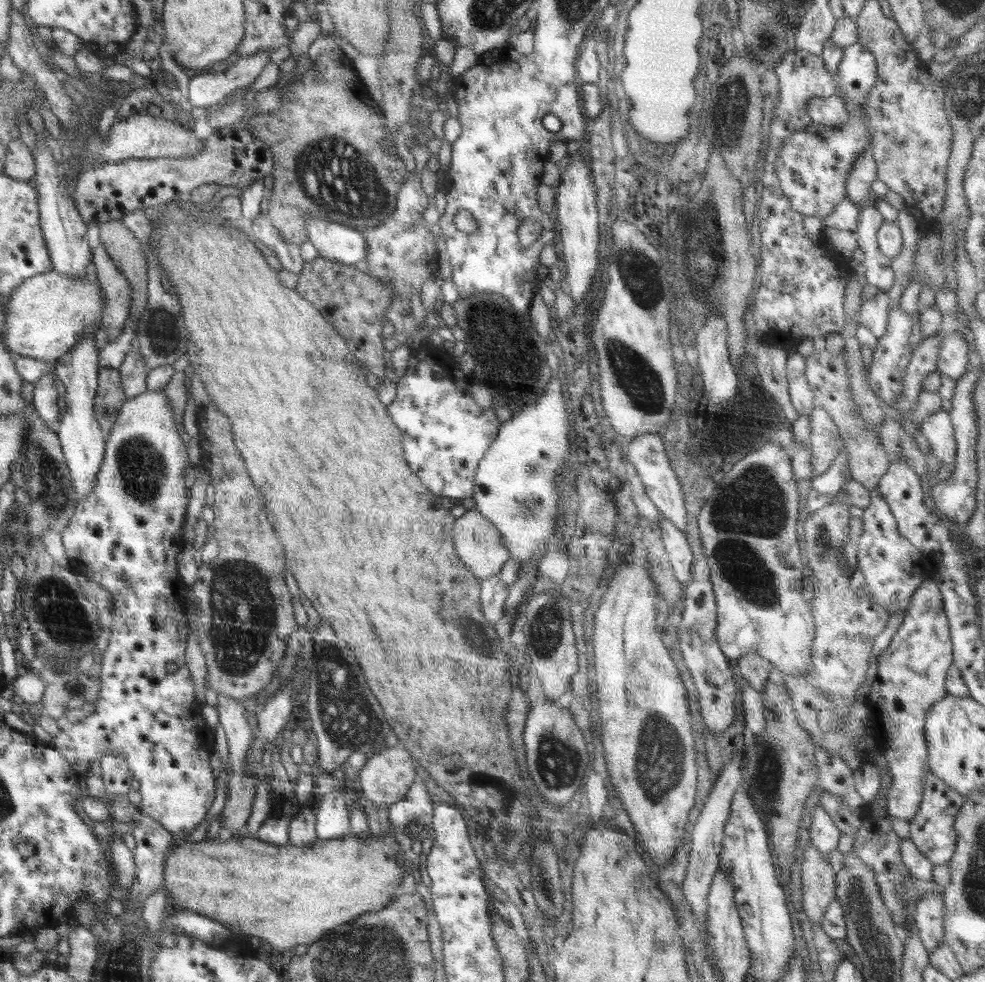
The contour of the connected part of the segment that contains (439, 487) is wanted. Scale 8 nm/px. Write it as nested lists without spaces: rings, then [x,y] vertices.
[[[424,337],[419,346],[418,350],[413,350],[410,354],[410,358],[408,360],[408,367],[406,370],[406,374],[400,377],[398,382],[397,390],[398,394],[396,394],[396,399],[391,404],[386,405],[387,413],[390,415],[392,422],[398,428],[398,431],[402,434],[403,440],[403,453],[406,462],[408,462],[408,466],[410,466],[410,470],[420,479],[422,484],[428,487],[428,490],[431,490],[434,495],[438,497],[447,496],[448,498],[470,498],[473,496],[473,490],[475,489],[475,476],[477,474],[477,468],[479,465],[479,460],[482,460],[484,453],[490,448],[492,441],[496,439],[496,435],[498,435],[498,430],[500,429],[501,423],[496,417],[495,409],[496,409],[496,400],[495,405],[490,407],[487,410],[478,406],[475,402],[472,393],[469,390],[470,384],[475,381],[475,377],[472,375],[465,375],[461,369],[461,363],[459,360],[456,360],[452,355],[445,353],[443,348],[436,348],[436,346],[431,344],[431,341],[427,337]]]

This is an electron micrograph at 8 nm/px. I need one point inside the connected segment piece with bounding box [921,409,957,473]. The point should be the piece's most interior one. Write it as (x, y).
(937, 428)

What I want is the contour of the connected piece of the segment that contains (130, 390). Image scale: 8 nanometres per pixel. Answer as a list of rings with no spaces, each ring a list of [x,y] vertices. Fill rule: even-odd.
[[[137,344],[133,345],[126,354],[126,359],[118,370],[124,398],[132,399],[147,391],[146,376],[149,370],[146,368],[144,356],[140,354]]]

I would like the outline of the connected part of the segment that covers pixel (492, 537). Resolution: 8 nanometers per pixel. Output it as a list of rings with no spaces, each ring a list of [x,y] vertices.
[[[473,508],[455,520],[452,527],[453,547],[461,563],[473,572],[478,579],[490,578],[499,574],[502,566],[511,556],[501,532],[480,512]]]

